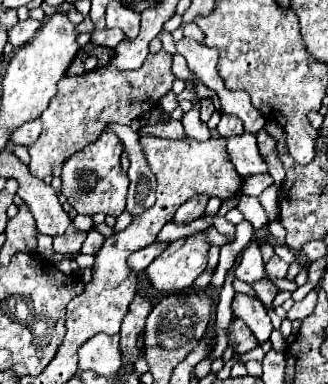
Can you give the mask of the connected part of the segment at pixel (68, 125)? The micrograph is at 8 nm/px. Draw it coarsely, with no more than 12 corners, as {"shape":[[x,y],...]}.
{"shape":[[172,55],[136,71],[66,75],[40,115],[30,173],[44,179],[172,89]]}

